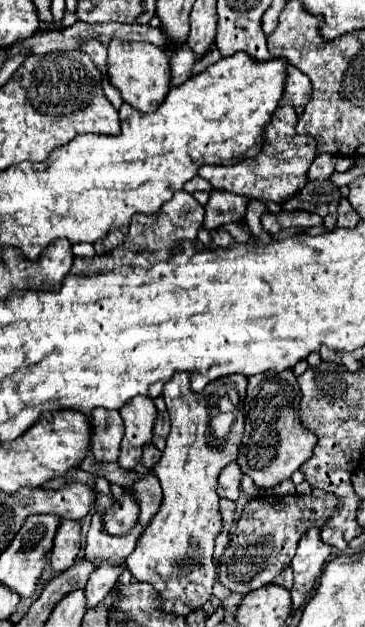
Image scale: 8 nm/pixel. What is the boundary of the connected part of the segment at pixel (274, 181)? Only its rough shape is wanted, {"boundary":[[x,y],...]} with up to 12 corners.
{"boundary":[[277,107],[257,159],[201,167],[213,189],[283,203],[309,181],[315,139]]}

